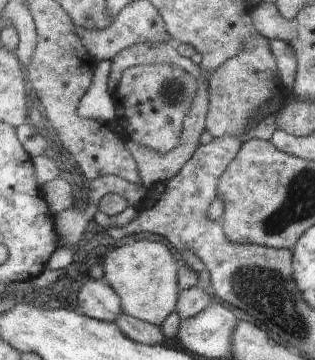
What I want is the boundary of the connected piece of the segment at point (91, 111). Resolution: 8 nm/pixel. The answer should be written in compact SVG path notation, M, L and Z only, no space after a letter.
M110 59L98 61L93 83L78 104L77 111L80 117L92 117L92 119L102 119L106 122L116 121L113 99L107 84L111 67Z

